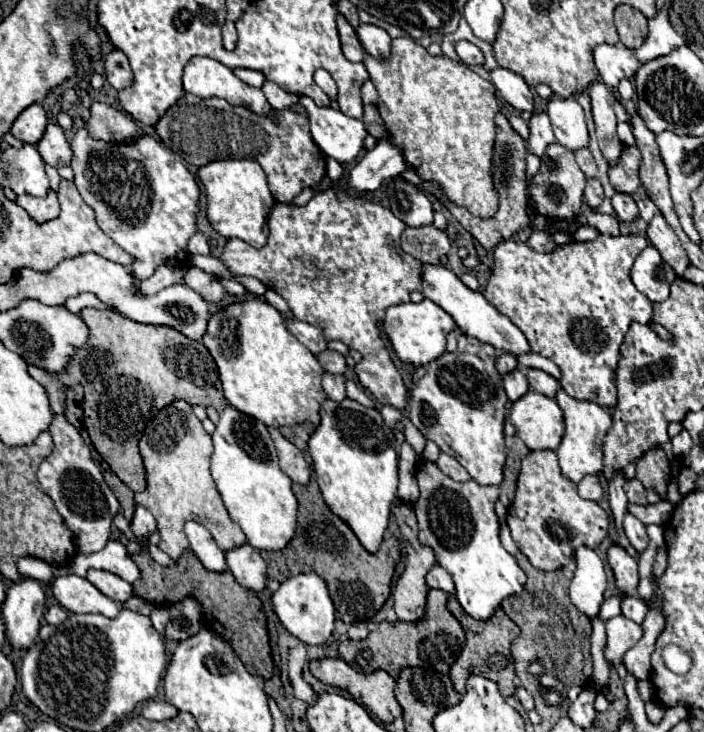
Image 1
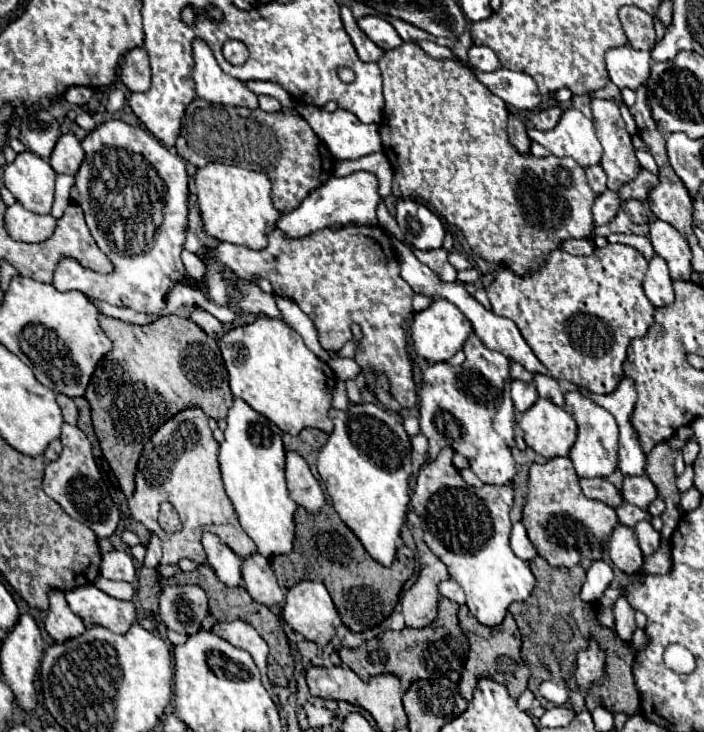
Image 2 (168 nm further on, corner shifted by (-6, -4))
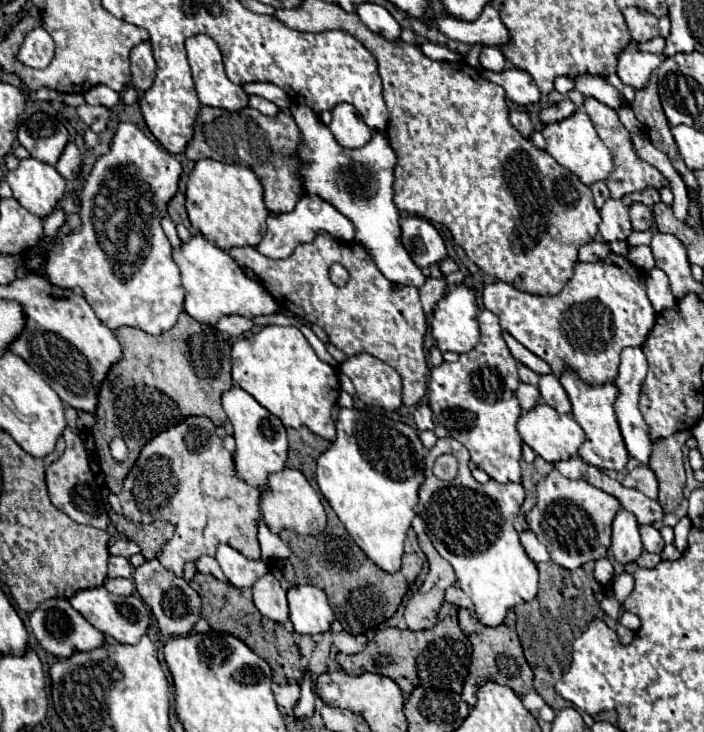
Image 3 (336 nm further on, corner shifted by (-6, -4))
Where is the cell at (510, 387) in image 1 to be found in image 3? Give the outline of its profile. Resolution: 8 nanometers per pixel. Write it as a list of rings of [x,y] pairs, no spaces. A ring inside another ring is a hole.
[[[521,383],[515,391],[517,399],[519,399],[519,405],[523,411],[529,411],[533,409],[537,403],[539,403],[539,389],[535,385],[527,385],[527,383]]]

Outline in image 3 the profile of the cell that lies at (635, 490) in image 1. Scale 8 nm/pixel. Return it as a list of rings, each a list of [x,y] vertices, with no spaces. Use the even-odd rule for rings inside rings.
[[[647,465],[635,467],[625,477],[623,485],[625,487],[631,487],[631,489],[637,489],[637,491],[641,491],[643,495],[647,495],[651,499],[657,499],[657,477],[655,477],[655,473]]]

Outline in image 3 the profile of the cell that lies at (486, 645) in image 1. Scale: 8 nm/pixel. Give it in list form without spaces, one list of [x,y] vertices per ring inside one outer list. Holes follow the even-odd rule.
[[[459,609],[459,625],[473,647],[469,675],[467,675],[463,691],[461,691],[461,699],[469,707],[473,707],[473,697],[475,697],[475,691],[479,689],[479,685],[483,685],[487,681],[495,681],[499,685],[511,687],[517,697],[523,697],[525,693],[529,693],[533,689],[533,671],[523,657],[523,649],[521,649],[517,633],[515,633],[515,613],[513,611],[507,613],[507,617],[501,625],[487,627],[487,625],[479,623],[479,619],[471,615],[471,611]]]

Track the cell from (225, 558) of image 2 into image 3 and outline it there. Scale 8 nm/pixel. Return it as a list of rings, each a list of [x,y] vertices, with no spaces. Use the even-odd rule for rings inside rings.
[[[225,543],[217,547],[215,559],[221,565],[229,583],[237,589],[249,589],[263,573],[267,573],[267,565],[263,561],[249,561],[245,555]]]

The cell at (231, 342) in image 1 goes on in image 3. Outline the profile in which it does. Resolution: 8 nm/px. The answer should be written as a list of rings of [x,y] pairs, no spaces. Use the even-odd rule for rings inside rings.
[[[267,325],[251,337],[241,337],[231,351],[233,383],[247,391],[261,407],[281,419],[285,427],[309,427],[315,435],[333,441],[331,409],[339,397],[337,369],[323,363],[297,327]]]

